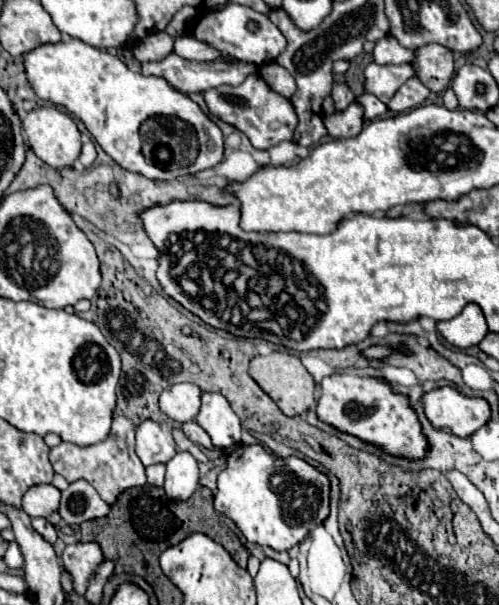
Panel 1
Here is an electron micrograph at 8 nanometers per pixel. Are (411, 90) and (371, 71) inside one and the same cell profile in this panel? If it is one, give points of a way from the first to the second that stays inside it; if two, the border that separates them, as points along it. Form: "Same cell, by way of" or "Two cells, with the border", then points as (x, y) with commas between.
Two cells, with the border (388, 104), (395, 95), (395, 92), (409, 78), (416, 77)

